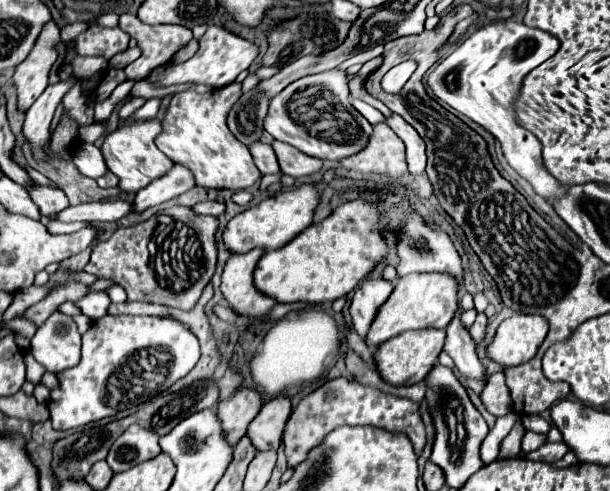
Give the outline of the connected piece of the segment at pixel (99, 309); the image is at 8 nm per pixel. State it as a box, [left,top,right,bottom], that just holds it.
[76,290,110,320]

